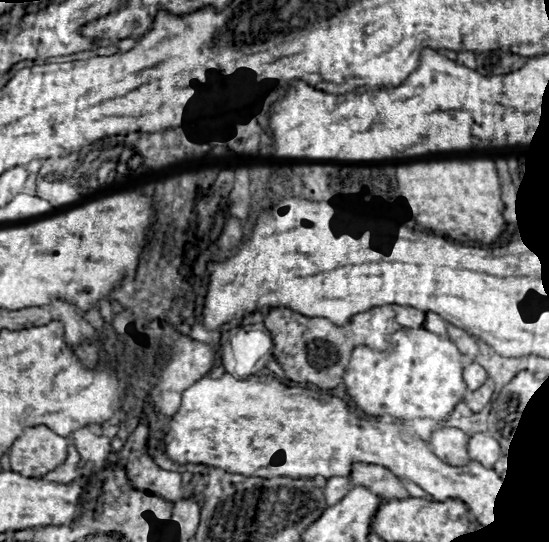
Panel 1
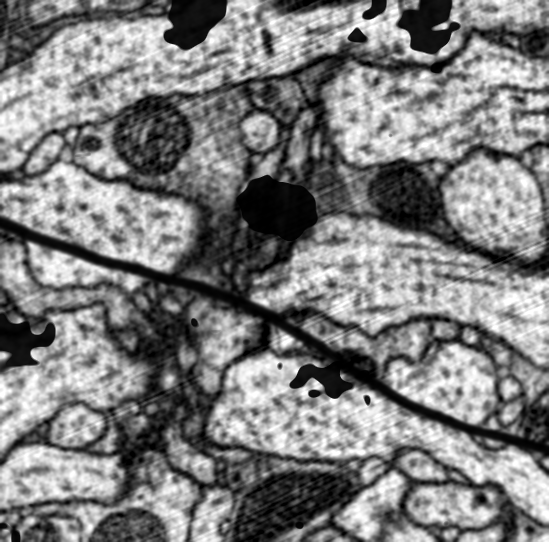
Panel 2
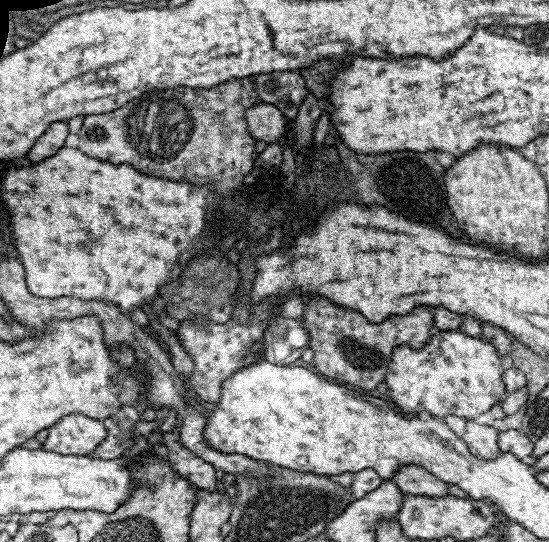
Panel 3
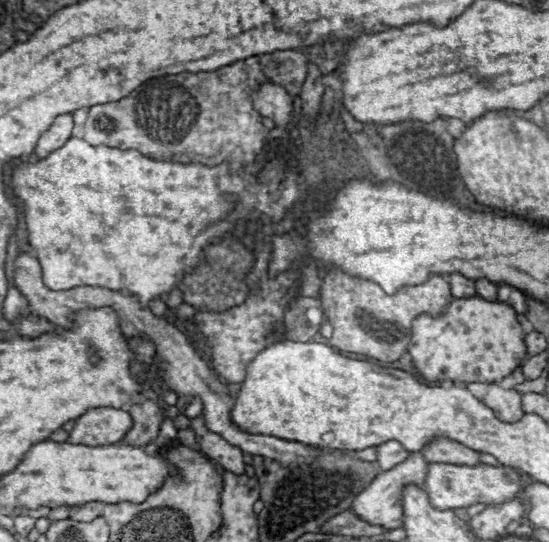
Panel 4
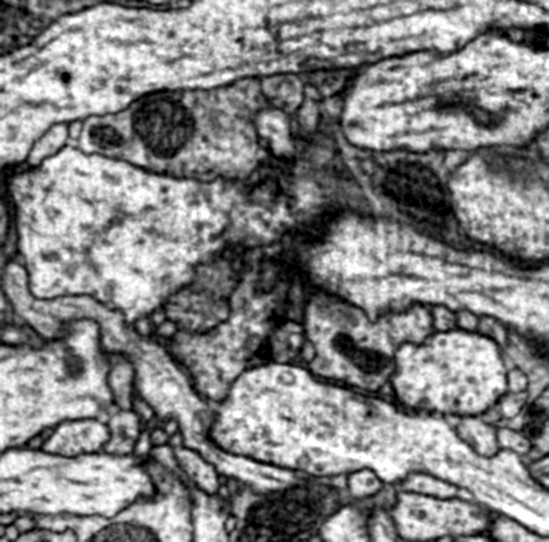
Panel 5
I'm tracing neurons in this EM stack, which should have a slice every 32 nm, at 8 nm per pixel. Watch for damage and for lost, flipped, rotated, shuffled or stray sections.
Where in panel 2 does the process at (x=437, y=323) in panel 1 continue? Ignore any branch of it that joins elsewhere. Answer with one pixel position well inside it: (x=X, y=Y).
(x=471, y=337)

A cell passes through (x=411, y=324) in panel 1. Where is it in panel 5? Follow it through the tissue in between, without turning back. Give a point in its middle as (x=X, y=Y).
(x=444, y=320)

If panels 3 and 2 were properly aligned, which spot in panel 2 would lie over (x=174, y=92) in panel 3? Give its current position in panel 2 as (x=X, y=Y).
(x=170, y=102)

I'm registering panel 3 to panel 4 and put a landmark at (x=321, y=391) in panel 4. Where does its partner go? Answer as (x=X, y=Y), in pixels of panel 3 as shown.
(x=298, y=415)

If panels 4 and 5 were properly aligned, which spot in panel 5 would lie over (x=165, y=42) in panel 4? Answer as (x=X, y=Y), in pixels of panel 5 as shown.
(x=164, y=57)

